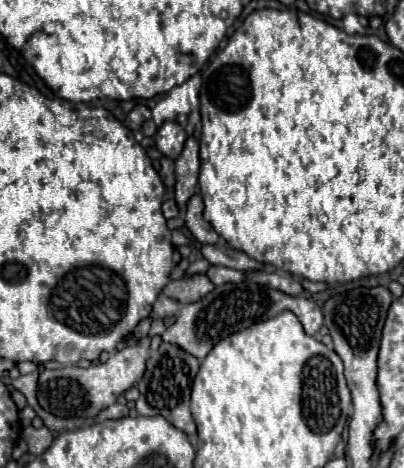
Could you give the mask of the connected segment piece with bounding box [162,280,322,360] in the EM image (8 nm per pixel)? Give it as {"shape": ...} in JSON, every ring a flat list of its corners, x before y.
{"shape":[[246,280,242,284,218,286,210,294,206,294,202,300,182,306,180,314,176,316,176,322,170,328,166,328,166,332,162,334,162,340,182,348,184,352,192,354,198,360,204,360,208,352,226,336,246,330,258,322,276,318,284,310,290,310,296,314,296,318,302,322,304,332,308,336,314,336,322,326,322,310,316,306,314,300,302,298,302,296,286,296,284,292,260,286,254,280]]}

